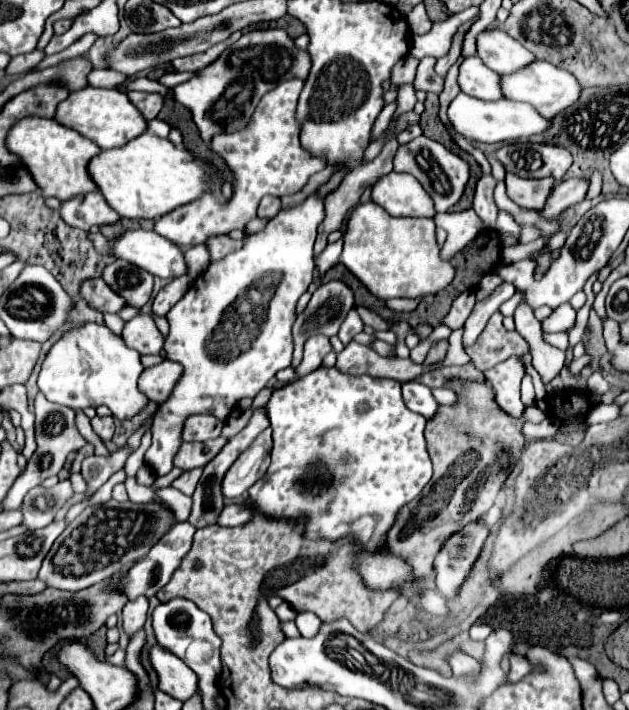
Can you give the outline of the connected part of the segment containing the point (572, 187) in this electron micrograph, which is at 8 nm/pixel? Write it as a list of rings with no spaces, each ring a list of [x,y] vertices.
[[[569,178],[563,180],[555,186],[555,190],[551,192],[551,198],[547,198],[547,206],[541,212],[541,216],[553,218],[557,214],[561,214],[565,208],[569,208],[571,204],[583,202],[589,190],[589,180],[587,178]]]

